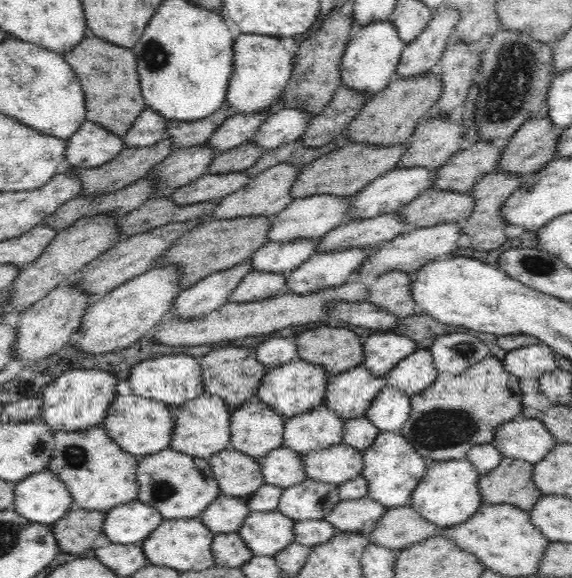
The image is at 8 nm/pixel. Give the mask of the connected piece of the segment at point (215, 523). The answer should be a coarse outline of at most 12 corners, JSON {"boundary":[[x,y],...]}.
{"boundary":[[220,494],[197,518],[214,535],[237,533],[246,498]]}

